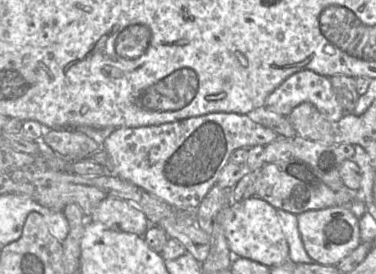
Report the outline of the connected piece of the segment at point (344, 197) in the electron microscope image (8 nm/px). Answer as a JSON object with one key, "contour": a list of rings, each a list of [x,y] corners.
{"contour":[[[289,158],[283,161],[265,163],[257,171],[254,196],[265,200],[276,210],[281,209],[297,216],[308,210],[349,206],[356,199],[356,193],[357,190],[346,186],[338,192],[334,192],[318,178],[310,165],[300,159]]]}

